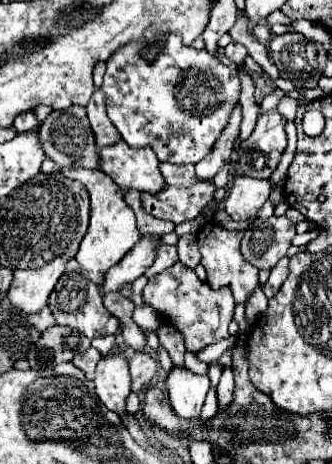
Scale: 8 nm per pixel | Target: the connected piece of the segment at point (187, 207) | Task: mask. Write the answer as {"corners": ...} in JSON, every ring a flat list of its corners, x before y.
{"corners":[[160,164,160,172,164,180,168,182,168,188,164,188,164,194,156,194,156,198,148,198,148,194,142,194,142,206,148,214,156,218,166,218,174,224,186,222,196,218,204,206,208,206,214,198,214,182,200,182,194,174,194,166,172,166,172,164]]}

